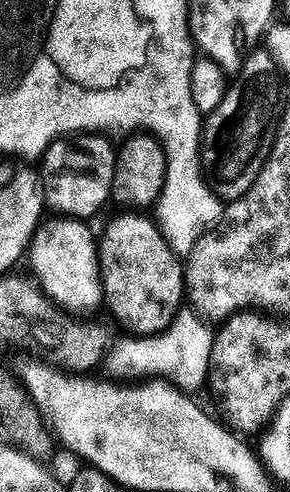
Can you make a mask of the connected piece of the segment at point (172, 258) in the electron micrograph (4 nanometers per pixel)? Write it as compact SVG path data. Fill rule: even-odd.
M118 214L100 236L98 244L98 262L102 265L102 290L104 304L114 315L114 320L122 328L127 328L134 338L149 338L166 332L179 319L178 312L184 308L186 300L186 273L180 257L170 248L162 237L159 226L146 214Z

